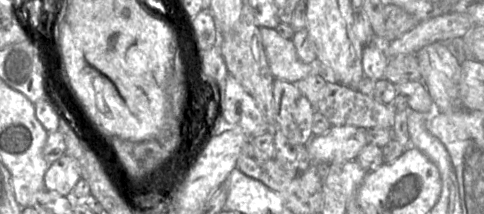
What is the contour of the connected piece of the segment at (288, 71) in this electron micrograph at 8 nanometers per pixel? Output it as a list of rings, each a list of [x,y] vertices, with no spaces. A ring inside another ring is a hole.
[[[261,27],[260,35],[270,71],[275,79],[295,84],[310,75],[320,75],[326,82],[338,83],[334,73],[318,62],[301,62],[292,41],[282,37],[276,29]]]

